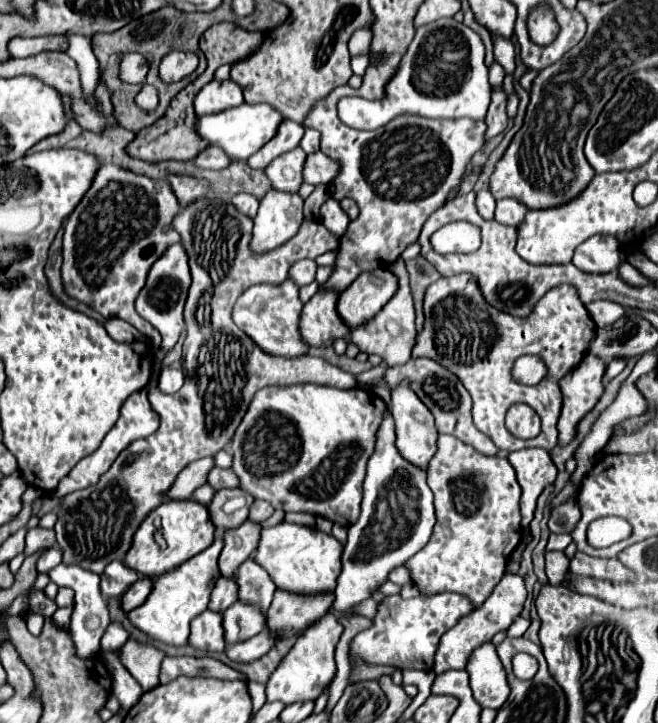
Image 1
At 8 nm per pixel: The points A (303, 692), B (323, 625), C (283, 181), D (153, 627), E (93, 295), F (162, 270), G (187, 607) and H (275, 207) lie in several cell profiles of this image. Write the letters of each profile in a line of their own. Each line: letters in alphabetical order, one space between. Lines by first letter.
A B
C
D G
E
F
H

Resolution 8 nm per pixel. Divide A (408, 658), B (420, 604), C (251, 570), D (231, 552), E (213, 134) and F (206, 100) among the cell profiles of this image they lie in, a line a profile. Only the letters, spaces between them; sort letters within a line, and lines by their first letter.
A B
C
D
E
F

